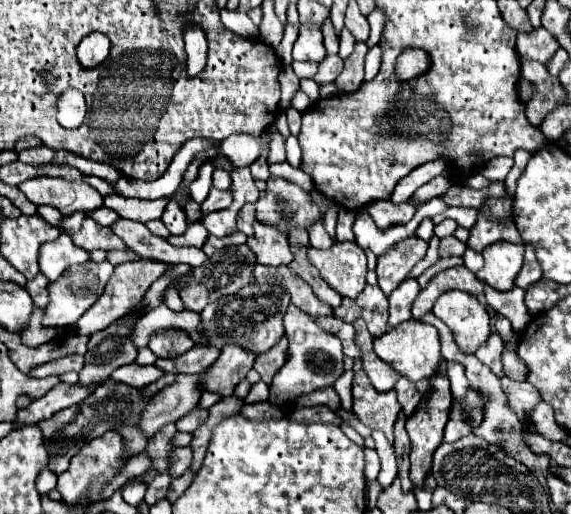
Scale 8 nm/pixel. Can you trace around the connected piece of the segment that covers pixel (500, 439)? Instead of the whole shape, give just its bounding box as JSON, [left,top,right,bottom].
[421,313,543,471]

